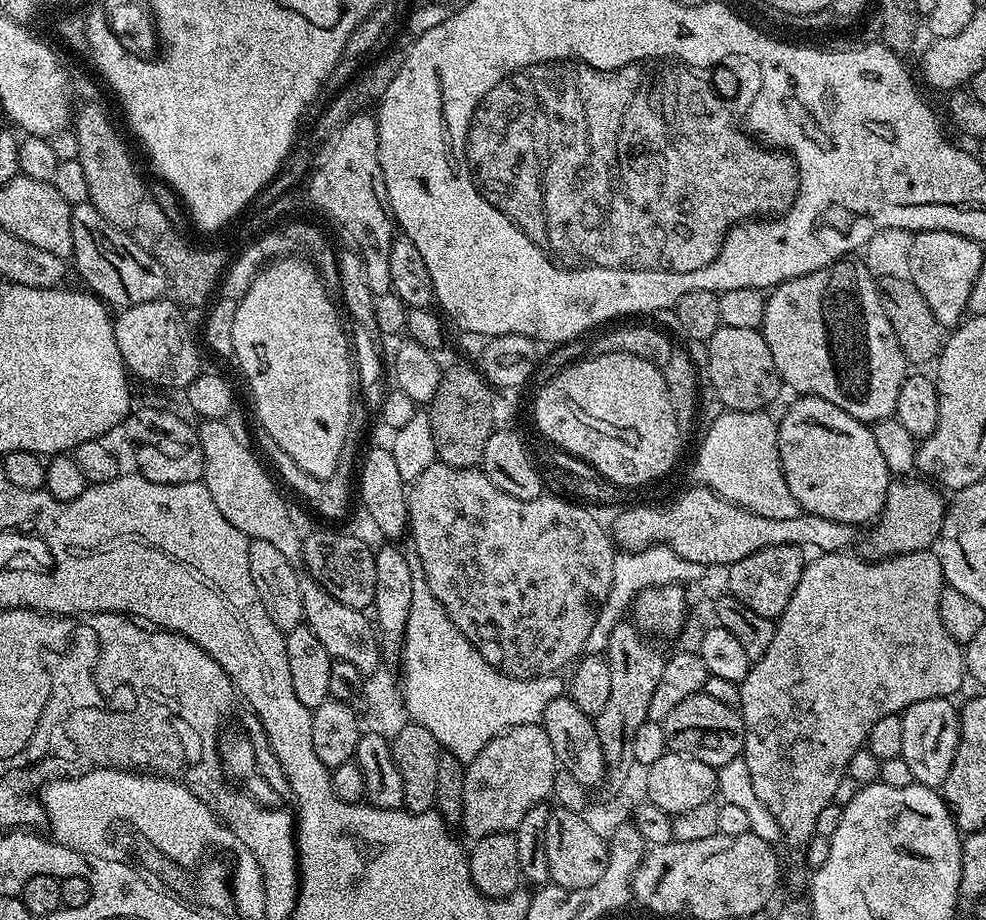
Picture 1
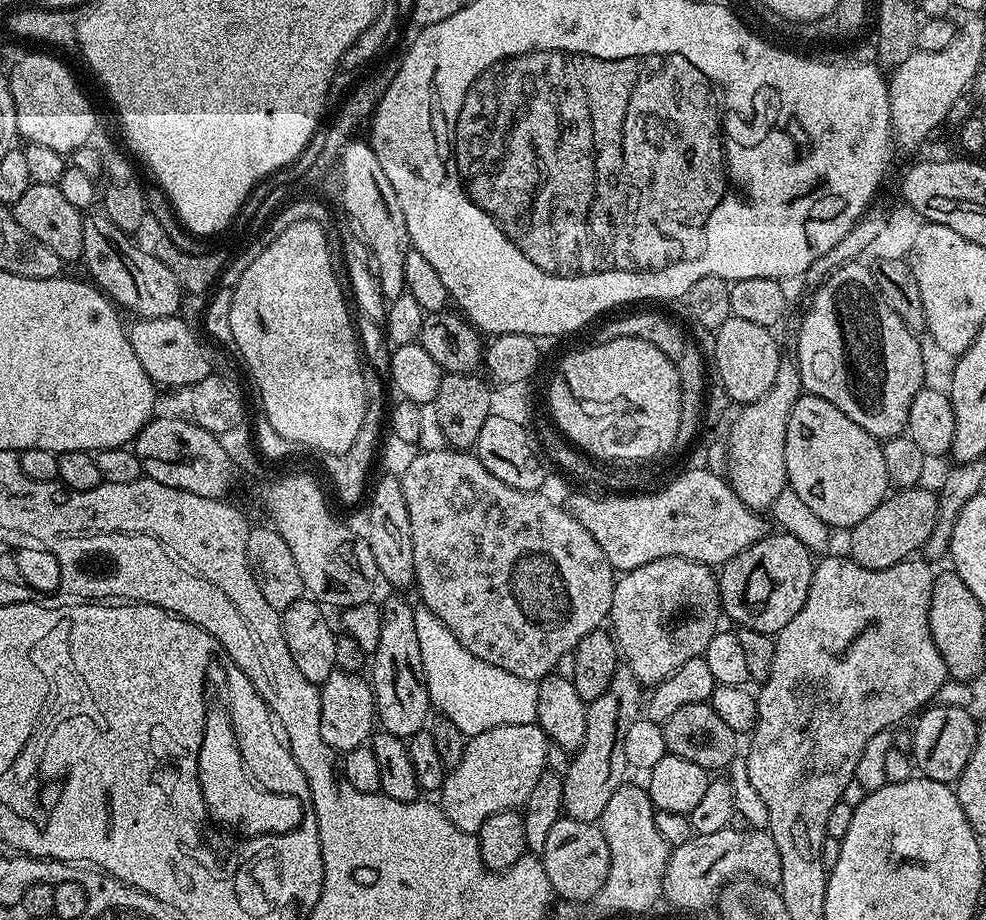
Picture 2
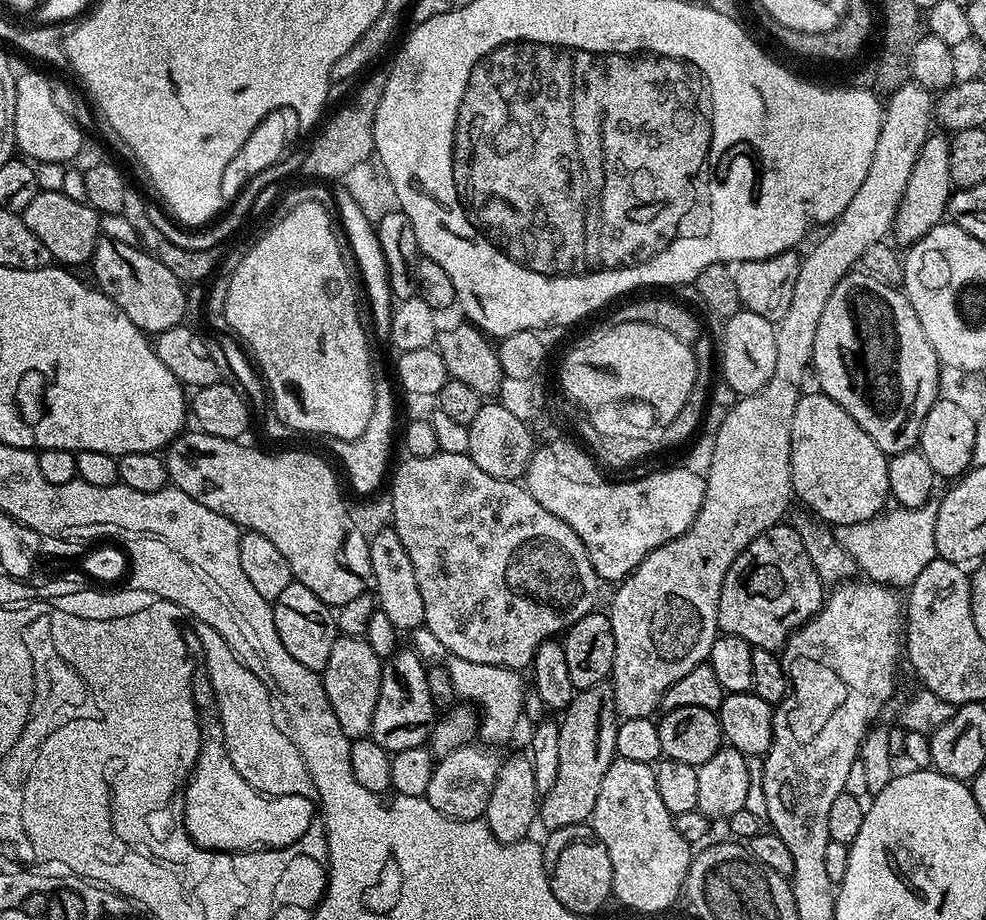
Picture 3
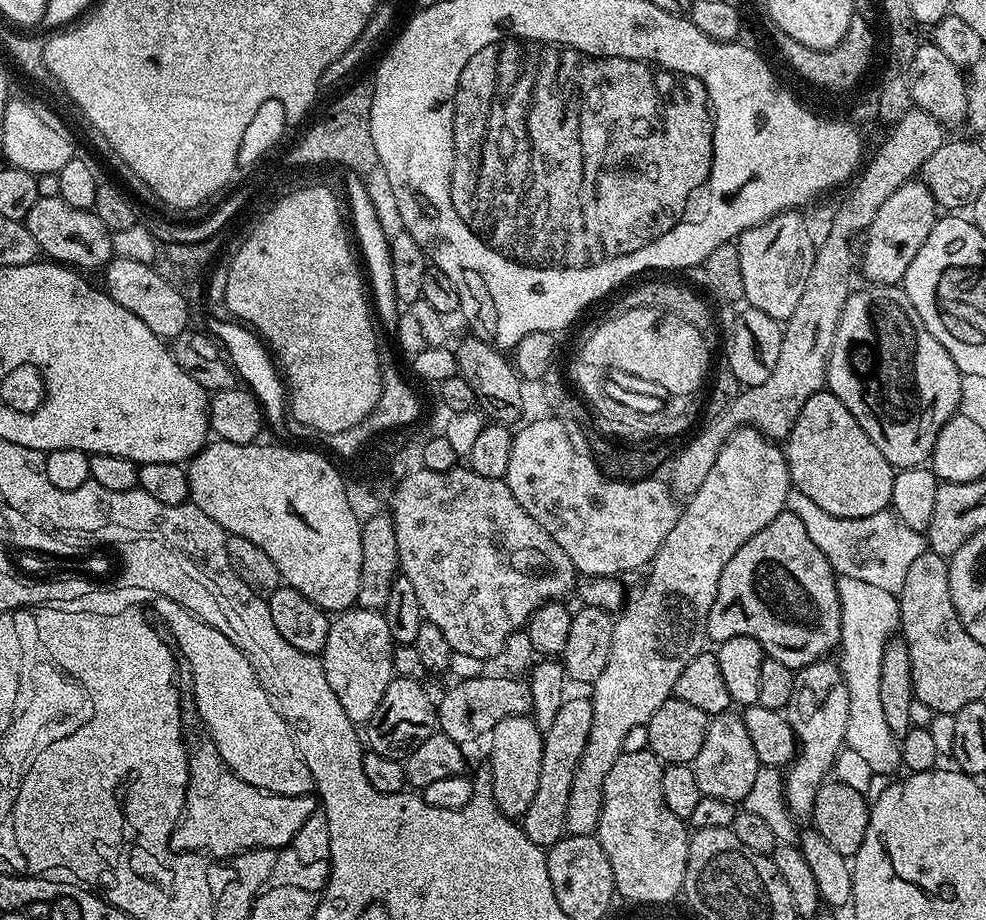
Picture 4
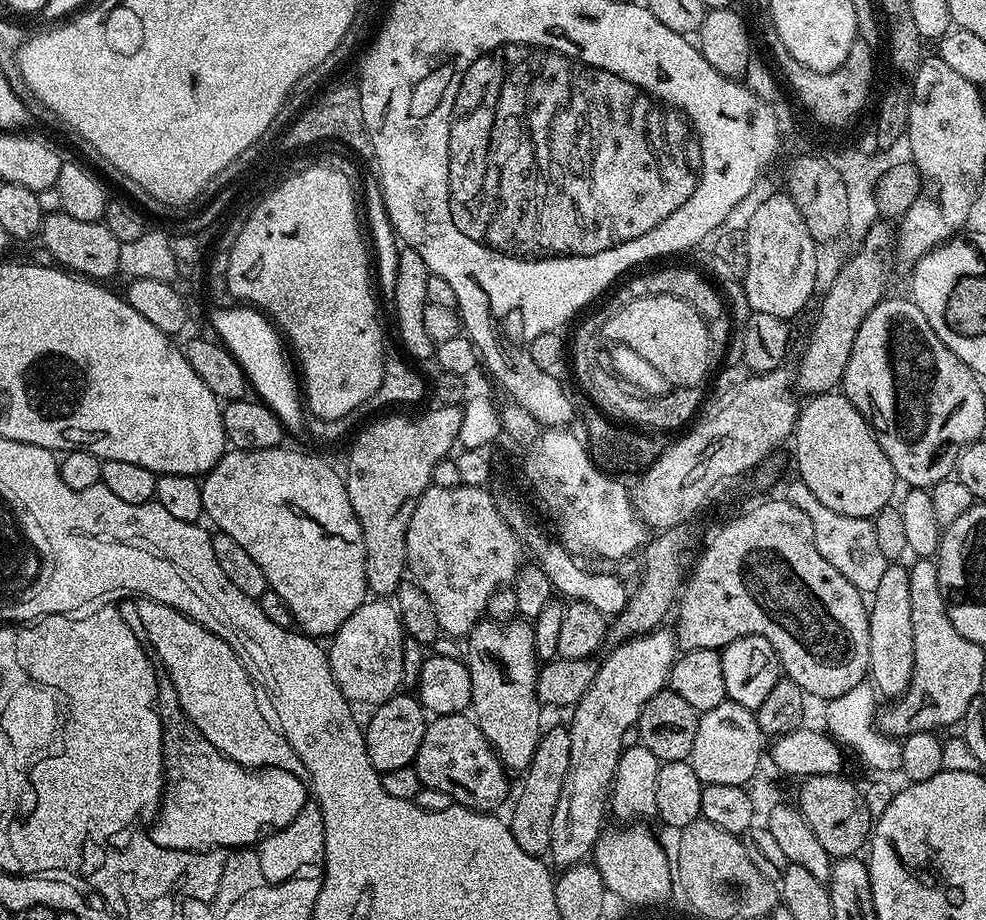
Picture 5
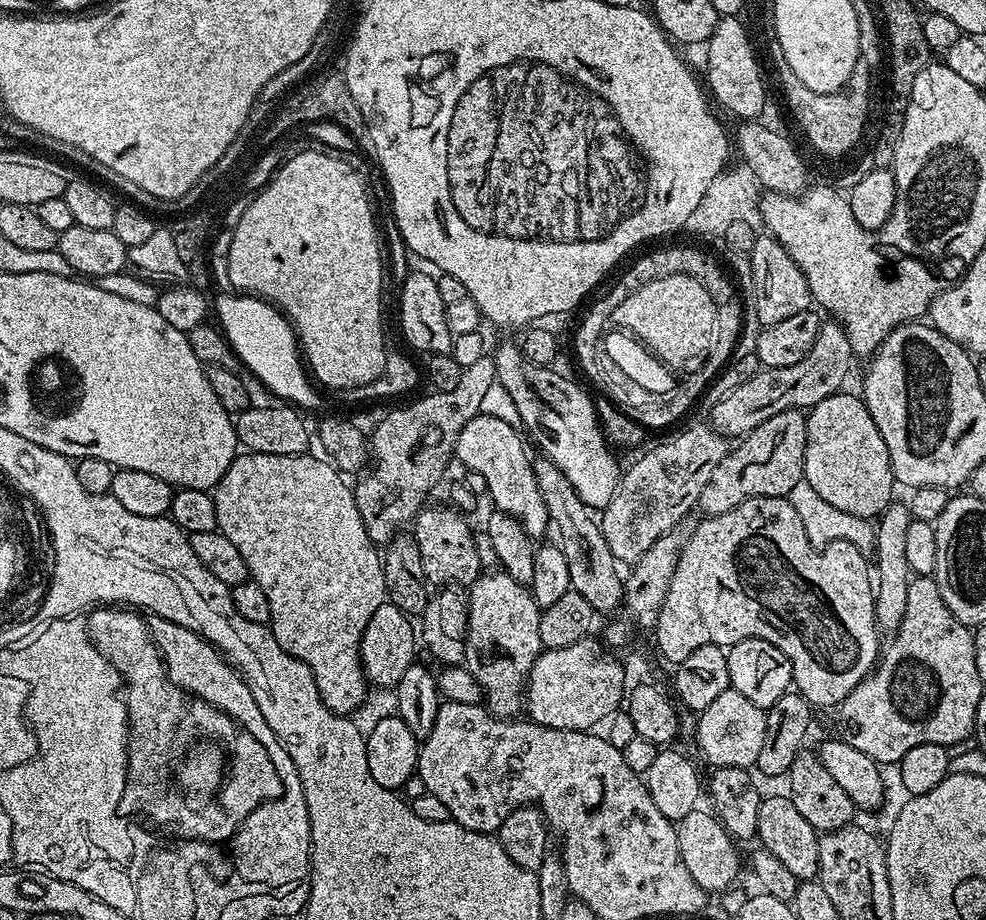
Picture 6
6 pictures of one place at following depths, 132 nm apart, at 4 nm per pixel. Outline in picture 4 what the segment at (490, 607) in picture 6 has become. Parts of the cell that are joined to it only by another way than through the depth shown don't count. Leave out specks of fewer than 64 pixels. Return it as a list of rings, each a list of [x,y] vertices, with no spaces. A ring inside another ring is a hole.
[[[531,715],[511,716],[502,718],[498,726],[490,734],[492,740],[492,757],[488,764],[492,767],[491,803],[495,804],[496,811],[505,818],[516,822],[530,810],[530,802],[538,790],[538,774],[542,770],[542,746],[544,733],[532,721]]]

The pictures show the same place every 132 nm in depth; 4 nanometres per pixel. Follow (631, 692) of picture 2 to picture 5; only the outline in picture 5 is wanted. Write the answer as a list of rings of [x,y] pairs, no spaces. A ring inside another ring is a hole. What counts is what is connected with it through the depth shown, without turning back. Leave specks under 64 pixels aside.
[[[567,727],[552,728],[543,733],[534,750],[534,758],[527,772],[523,773],[520,793],[516,796],[516,805],[512,808],[510,827],[514,842],[526,850],[526,854],[548,856],[550,846],[550,825],[554,823],[554,810],[558,807],[558,794],[562,794],[562,781],[566,779],[566,770],[570,766],[570,734]]]

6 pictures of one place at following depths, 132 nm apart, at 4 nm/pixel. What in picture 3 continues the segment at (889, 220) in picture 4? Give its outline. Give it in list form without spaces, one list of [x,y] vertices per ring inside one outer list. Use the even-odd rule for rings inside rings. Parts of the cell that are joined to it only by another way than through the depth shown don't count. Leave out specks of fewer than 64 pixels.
[[[929,134],[926,142],[922,142],[922,150],[918,150],[918,162],[914,162],[914,170],[910,170],[910,182],[906,182],[906,194],[902,194],[902,202],[892,224],[891,235],[896,236],[897,245],[915,244],[935,224],[945,219],[948,197],[954,191],[954,185],[950,178],[950,140],[947,135],[944,136]]]

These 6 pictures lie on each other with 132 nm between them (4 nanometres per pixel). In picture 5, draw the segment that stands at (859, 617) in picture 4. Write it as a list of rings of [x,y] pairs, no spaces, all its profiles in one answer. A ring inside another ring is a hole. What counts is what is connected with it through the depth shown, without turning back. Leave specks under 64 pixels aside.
[[[865,682],[846,690],[837,700],[829,700],[823,705],[827,731],[833,740],[845,749],[853,748],[860,760],[876,772],[900,772],[902,762],[901,741],[878,730],[878,693],[871,683]]]

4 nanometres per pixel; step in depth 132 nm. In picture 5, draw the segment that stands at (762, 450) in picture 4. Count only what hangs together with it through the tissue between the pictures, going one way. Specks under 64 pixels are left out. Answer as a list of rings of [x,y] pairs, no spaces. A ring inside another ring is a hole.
[[[668,626],[617,643],[612,649],[604,662],[599,663],[593,684],[570,712],[572,724],[567,725],[570,766],[566,770],[566,779],[562,781],[562,794],[558,794],[548,847],[551,863],[556,863],[560,870],[583,864],[593,855],[596,842],[606,826],[604,812],[606,816],[612,779],[620,753],[624,751],[622,738],[626,730],[635,728],[642,706],[646,706],[654,694],[665,691],[668,674],[678,655],[676,633]]]

